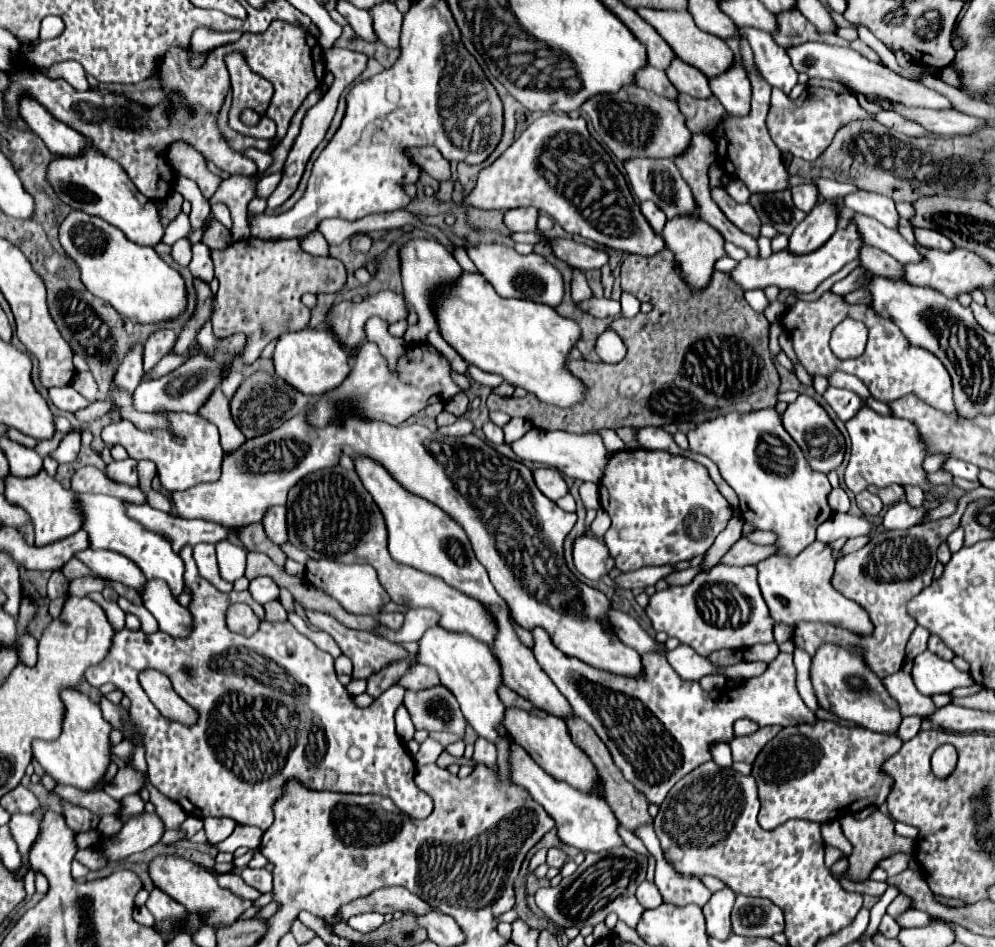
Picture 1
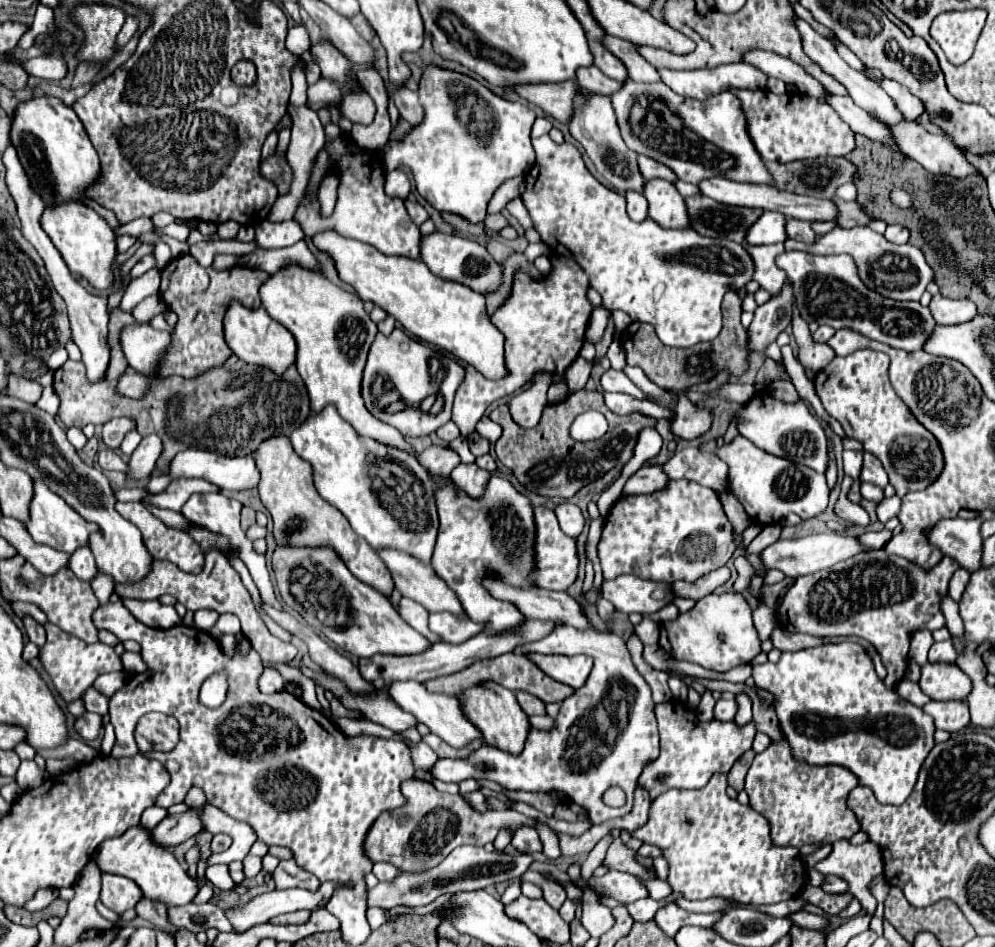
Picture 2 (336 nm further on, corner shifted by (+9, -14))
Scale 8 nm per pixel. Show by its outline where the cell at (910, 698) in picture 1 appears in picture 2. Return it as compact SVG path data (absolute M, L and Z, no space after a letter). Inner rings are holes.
M928 702L922 710L934 718L934 726L938 730L960 732L970 722L966 702Z

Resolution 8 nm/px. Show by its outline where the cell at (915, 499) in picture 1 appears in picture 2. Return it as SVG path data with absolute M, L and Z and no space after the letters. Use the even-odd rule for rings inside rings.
M844 450L842 452L842 460L844 460L844 472L852 480L858 480L856 470L860 470L860 466L862 466L862 452L858 452L858 450Z

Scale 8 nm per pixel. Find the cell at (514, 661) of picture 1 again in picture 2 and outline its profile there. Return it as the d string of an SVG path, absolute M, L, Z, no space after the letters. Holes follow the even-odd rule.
M382 550L378 554L386 562L388 570L392 572L394 584L402 596L420 602L428 612L450 612L458 618L466 616L466 612L462 612L462 604L458 604L456 594L446 586L446 582L442 582L442 578L438 578L438 574L434 574L434 570L430 566L418 562L416 558L410 558L408 554L398 554L396 550Z

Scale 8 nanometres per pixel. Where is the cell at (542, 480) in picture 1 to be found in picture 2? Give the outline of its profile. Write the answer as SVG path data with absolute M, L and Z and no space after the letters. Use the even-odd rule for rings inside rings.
M564 502L564 504L558 504L556 510L554 510L558 522L560 522L560 528L564 534L576 538L582 528L584 528L584 516L580 512L580 508L572 502Z

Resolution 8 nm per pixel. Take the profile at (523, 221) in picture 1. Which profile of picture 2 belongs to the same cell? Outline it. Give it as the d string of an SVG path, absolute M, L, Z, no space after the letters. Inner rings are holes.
M492 214L492 216L488 216L488 218L484 220L484 224L486 224L488 230L492 230L492 232L500 232L502 228L508 226L508 220L506 220L502 214Z

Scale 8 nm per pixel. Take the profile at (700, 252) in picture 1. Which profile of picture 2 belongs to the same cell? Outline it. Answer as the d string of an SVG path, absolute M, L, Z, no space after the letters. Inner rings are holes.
M648 180L644 196L648 200L648 216L662 228L690 228L686 200L674 184L666 180Z

